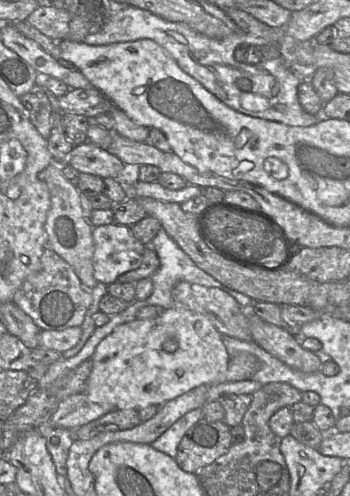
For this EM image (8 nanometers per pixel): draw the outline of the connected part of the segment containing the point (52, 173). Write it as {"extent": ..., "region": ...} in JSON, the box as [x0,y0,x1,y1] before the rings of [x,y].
{"extent":[38,163,98,289],"region":[[[57,163],[48,165],[38,174],[38,177],[46,183],[50,194],[50,208],[44,224],[47,246],[73,268],[83,285],[93,289],[98,283],[94,277],[93,268],[94,241],[92,230],[96,226],[92,226],[83,215],[78,188],[64,178]]]}

